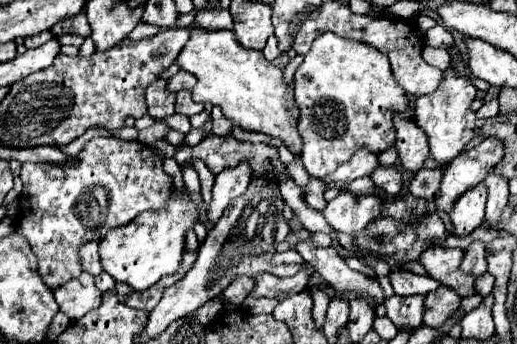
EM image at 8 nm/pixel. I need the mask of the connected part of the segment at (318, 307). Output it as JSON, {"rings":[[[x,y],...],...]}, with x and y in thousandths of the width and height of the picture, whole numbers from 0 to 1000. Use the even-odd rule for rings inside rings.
{"rings":[[[609,837],[602,843],[602,860],[605,860],[605,930],[613,936],[613,953],[625,953],[636,860],[625,843],[609,843]]]}

